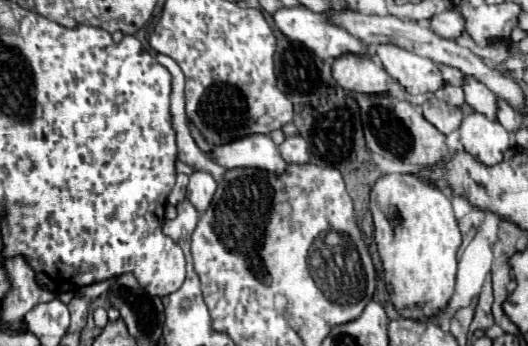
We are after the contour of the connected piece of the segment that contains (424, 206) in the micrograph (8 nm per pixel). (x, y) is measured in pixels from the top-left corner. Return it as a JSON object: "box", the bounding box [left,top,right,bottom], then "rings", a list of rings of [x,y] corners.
{"box":[370,173,462,319],"rings":[[[392,173],[380,177],[378,183],[374,185],[370,195],[370,211],[374,217],[374,239],[384,267],[386,289],[396,311],[402,317],[414,317],[418,313],[424,319],[430,319],[436,313],[444,311],[454,293],[458,265],[456,253],[462,245],[462,235],[452,213],[452,199],[434,185],[426,185],[426,181],[422,181],[420,177]]]}

